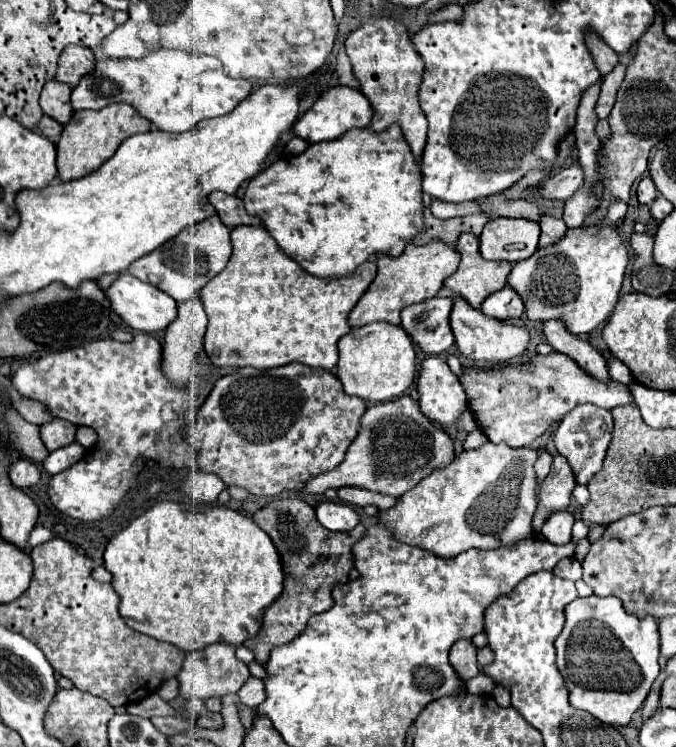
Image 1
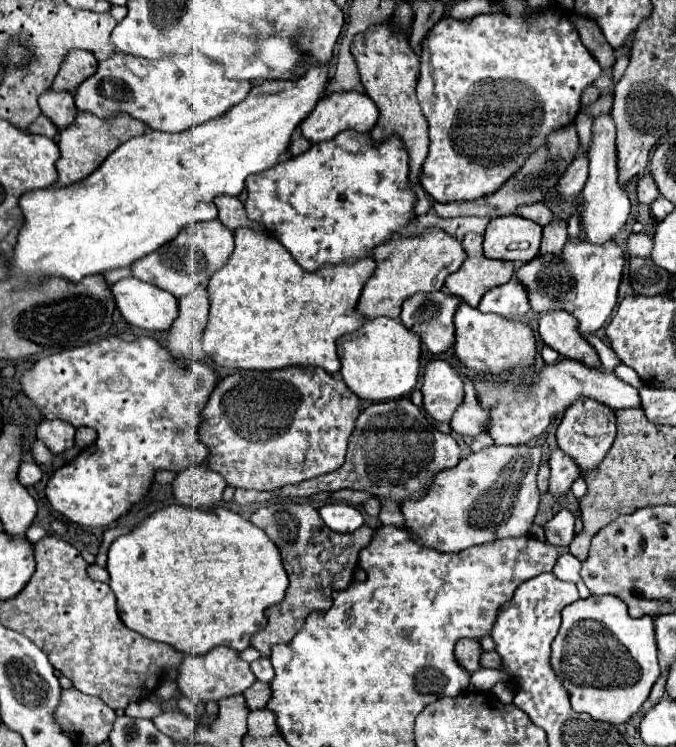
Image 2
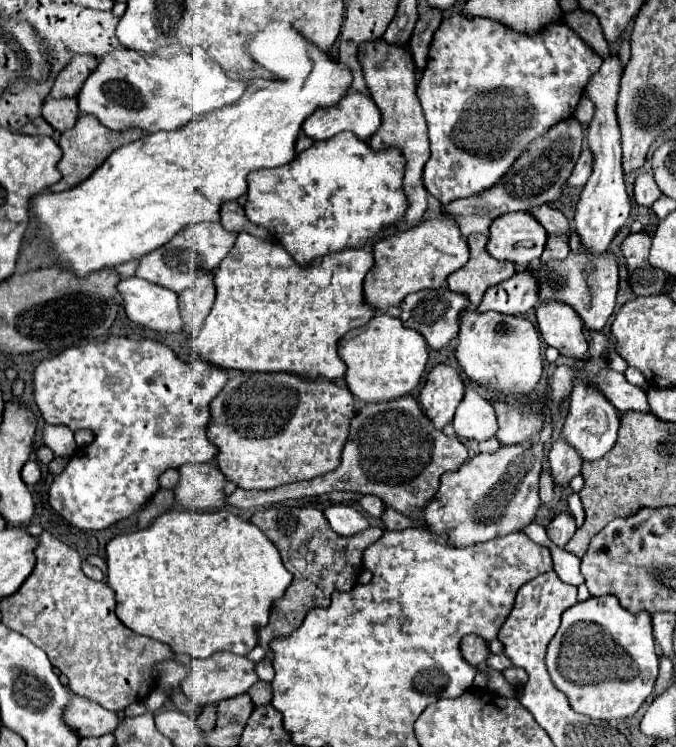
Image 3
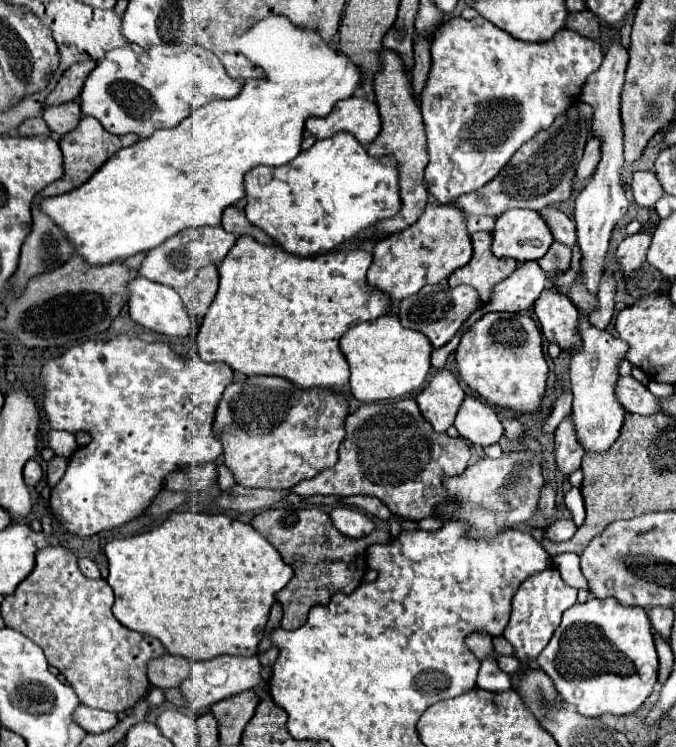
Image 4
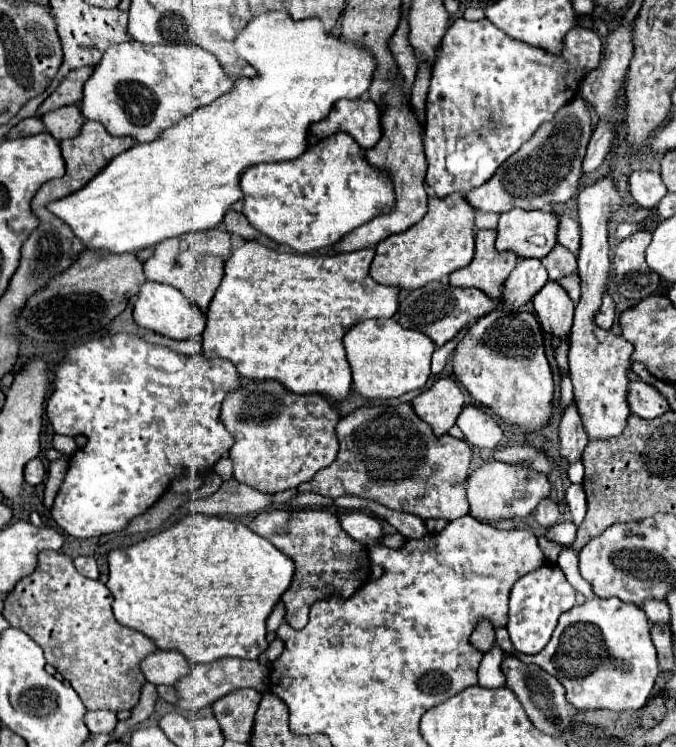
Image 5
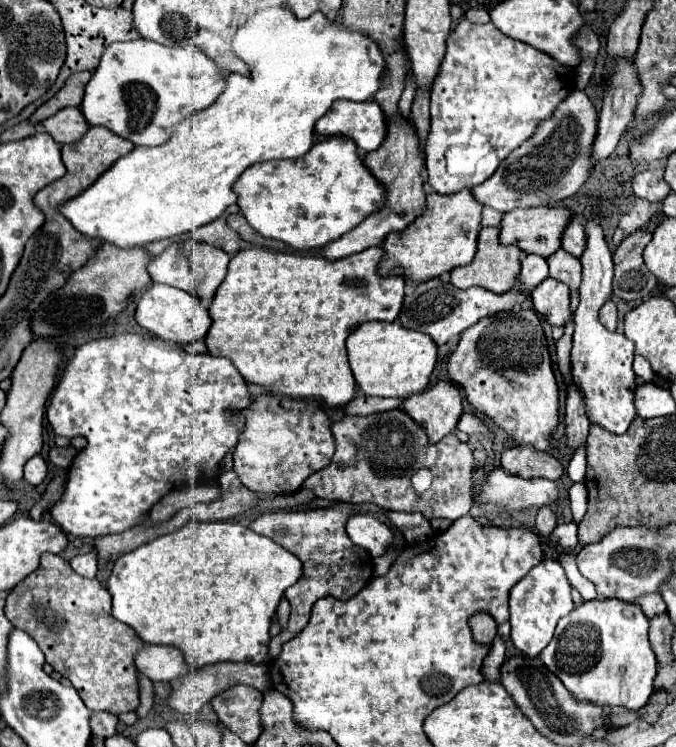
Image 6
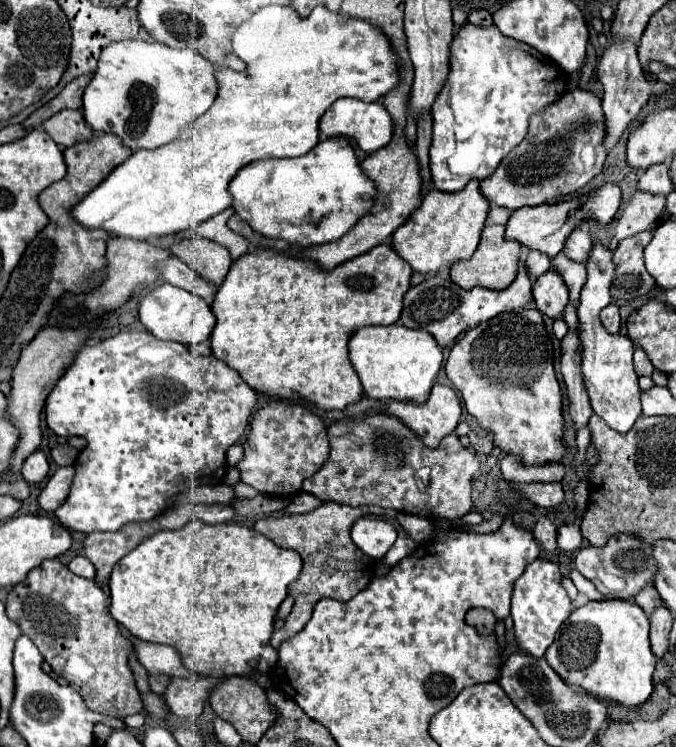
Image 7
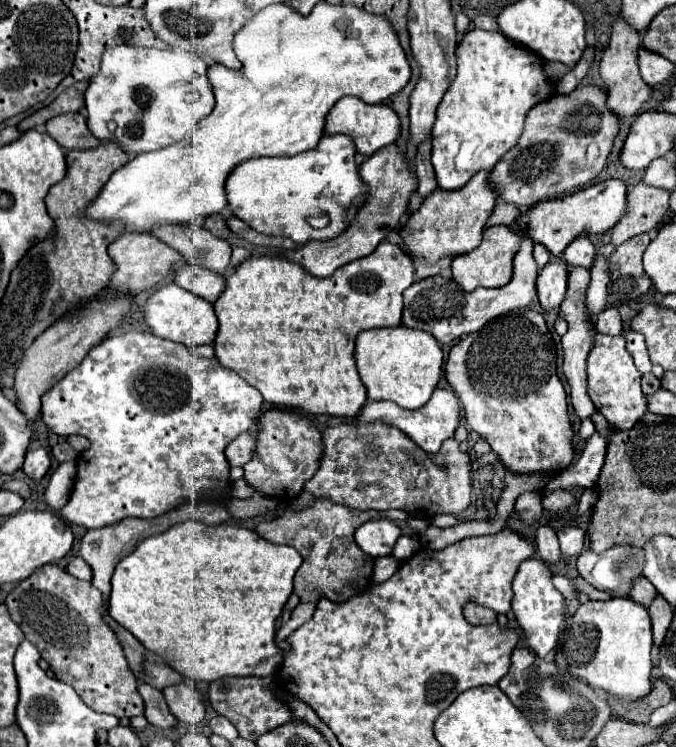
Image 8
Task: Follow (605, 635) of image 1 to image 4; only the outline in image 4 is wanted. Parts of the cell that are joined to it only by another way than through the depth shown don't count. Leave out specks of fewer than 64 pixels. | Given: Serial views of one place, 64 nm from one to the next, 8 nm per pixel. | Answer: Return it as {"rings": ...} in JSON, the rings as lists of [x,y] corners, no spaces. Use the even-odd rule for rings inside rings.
{"rings":[[[590,598],[584,604],[574,604],[562,616],[562,624],[554,632],[548,646],[542,650],[538,664],[550,676],[556,690],[562,694],[564,702],[576,708],[576,712],[600,718],[604,714],[628,716],[634,714],[642,702],[652,694],[656,676],[658,676],[658,656],[654,648],[652,624],[642,608],[626,608],[616,598]]]}

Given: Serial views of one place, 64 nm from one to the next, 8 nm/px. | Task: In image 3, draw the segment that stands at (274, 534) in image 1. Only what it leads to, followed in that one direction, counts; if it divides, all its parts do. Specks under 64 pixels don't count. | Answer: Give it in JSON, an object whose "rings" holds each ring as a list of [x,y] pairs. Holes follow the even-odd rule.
{"rings":[[[262,508],[250,518],[250,522],[256,524],[274,542],[274,546],[282,554],[286,570],[294,576],[284,596],[272,604],[268,626],[258,632],[258,646],[262,646],[266,652],[270,652],[268,644],[272,640],[290,636],[294,630],[298,630],[304,616],[312,608],[330,606],[330,596],[334,590],[348,592],[356,584],[356,578],[362,570],[364,548],[368,548],[382,536],[382,530],[372,526],[354,536],[334,534],[324,514],[316,508]]]}

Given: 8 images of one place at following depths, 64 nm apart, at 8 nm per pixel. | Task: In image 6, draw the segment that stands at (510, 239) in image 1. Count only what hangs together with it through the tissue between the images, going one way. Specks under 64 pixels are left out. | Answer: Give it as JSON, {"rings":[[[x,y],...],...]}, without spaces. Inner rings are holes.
{"rings":[[[526,208],[526,210],[512,210],[502,216],[500,224],[500,244],[504,246],[518,246],[526,254],[550,256],[560,248],[560,236],[570,222],[570,212],[566,208]]]}

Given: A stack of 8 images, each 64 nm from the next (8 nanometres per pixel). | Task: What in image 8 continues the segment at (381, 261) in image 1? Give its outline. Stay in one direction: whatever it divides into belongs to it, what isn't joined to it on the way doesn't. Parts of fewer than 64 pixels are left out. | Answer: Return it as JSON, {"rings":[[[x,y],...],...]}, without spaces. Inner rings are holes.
{"rings":[[[478,172],[464,188],[454,192],[436,188],[430,196],[424,198],[422,206],[410,214],[406,226],[400,230],[406,254],[412,262],[424,260],[426,264],[436,264],[446,256],[456,258],[460,254],[472,252],[480,244],[482,230],[488,216],[492,214],[494,204],[496,192],[488,186],[488,172]]]}

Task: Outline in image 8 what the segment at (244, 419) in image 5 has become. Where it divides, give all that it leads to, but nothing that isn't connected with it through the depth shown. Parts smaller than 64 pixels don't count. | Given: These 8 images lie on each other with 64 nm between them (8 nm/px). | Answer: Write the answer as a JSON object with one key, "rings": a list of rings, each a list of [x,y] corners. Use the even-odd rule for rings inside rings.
{"rings":[[[270,408],[258,420],[256,450],[252,460],[244,464],[244,480],[264,496],[290,502],[302,492],[304,482],[316,474],[322,452],[322,432],[310,418],[294,410]]]}

